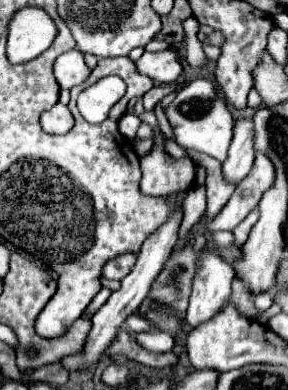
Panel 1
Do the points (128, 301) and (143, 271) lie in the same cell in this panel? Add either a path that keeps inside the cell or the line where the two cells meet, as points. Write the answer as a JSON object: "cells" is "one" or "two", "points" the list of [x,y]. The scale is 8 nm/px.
{"cells":"one","points":[[134,286]]}

